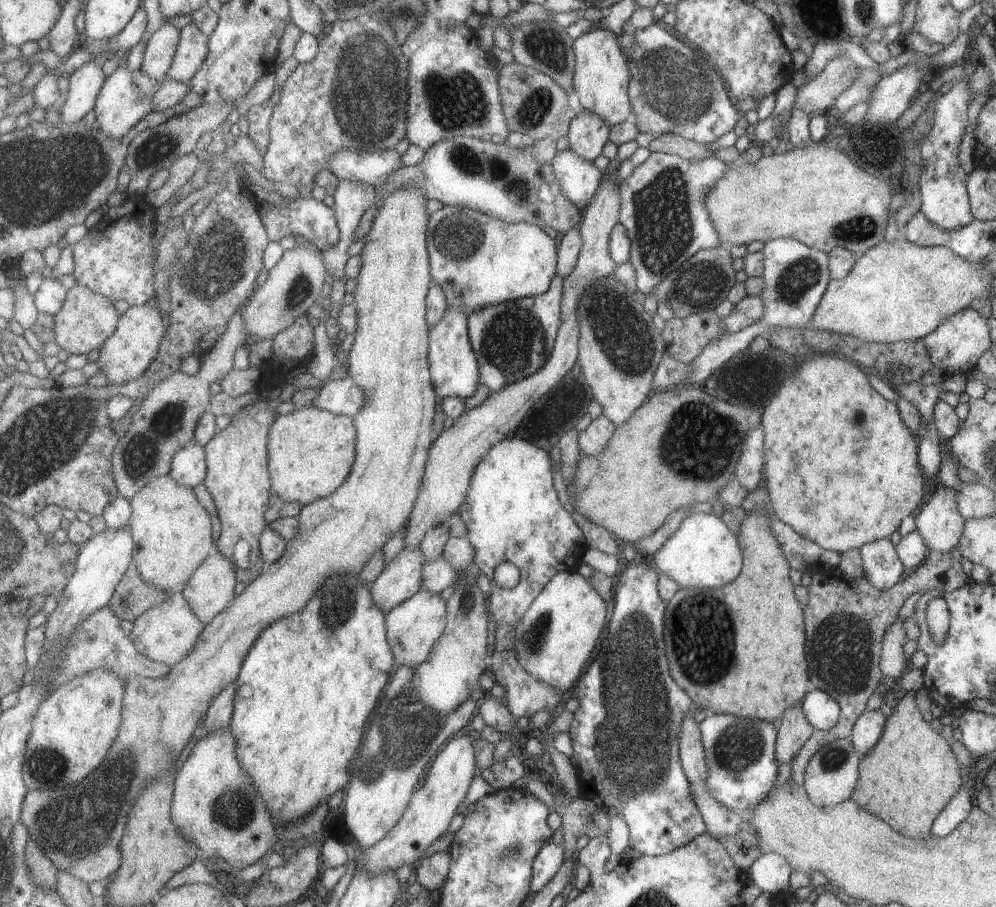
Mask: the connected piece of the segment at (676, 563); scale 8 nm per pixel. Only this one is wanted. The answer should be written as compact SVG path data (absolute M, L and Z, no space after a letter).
M694 513L682 520L680 526L653 555L660 573L670 576L680 586L688 588L720 588L736 580L742 570L742 552L737 536L714 513Z

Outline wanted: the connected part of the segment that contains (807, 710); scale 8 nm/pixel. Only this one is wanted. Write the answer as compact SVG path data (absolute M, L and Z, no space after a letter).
M822 688L815 689L806 694L803 698L802 708L806 720L819 731L826 731L834 728L839 723L841 708L837 700Z

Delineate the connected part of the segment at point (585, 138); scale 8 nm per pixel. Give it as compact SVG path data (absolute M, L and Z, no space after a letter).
M584 109L573 120L569 134L570 147L586 160L596 160L609 142L609 127L609 122L602 120L602 116Z

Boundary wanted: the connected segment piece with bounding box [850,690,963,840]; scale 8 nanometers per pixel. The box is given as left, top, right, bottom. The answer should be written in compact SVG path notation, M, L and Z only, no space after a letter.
M903 692L899 699L878 744L860 760L858 782L850 799L886 822L894 832L912 840L926 840L933 834L936 817L963 786L961 767L946 739L920 714L916 692Z

